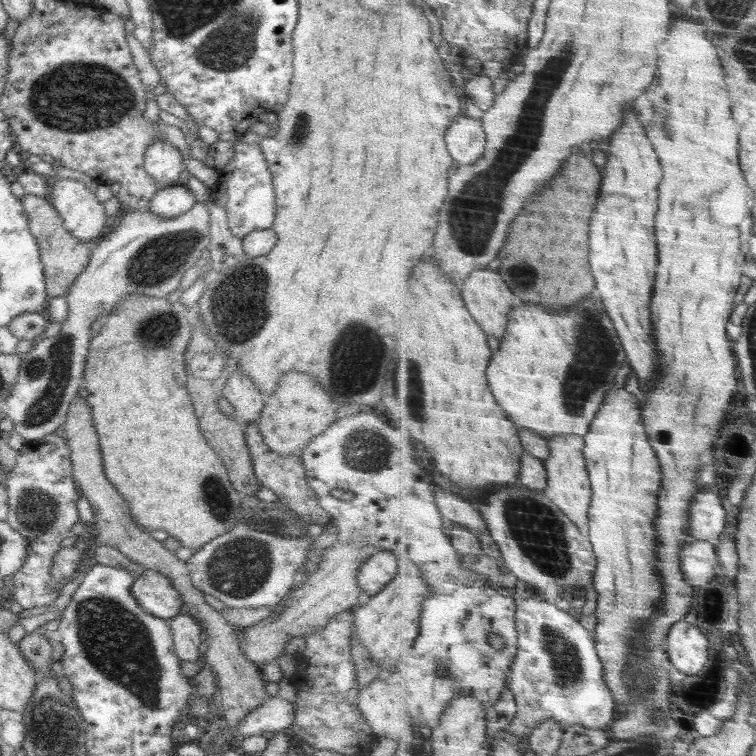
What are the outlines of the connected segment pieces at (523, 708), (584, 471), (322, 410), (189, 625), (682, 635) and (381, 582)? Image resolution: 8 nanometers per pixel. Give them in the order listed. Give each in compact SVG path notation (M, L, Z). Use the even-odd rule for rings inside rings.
M518 593L515 596L516 602L519 605L517 610L517 620L519 627L519 655L517 656L516 662L513 664L512 675L510 676L510 690L515 694L517 698L517 703L519 706L519 711L516 720L511 723L509 730L512 734L519 736L522 742L530 740L531 734L540 725L544 724L544 721L550 719L556 719L561 725L565 726L567 730L568 727L574 727L576 725L584 725L591 729L604 729L608 730L614 718L616 718L616 704L617 700L612 692L609 684L607 683L607 678L605 676L605 666L601 656L599 655L599 648L597 647L597 640L595 638L595 632L588 632L584 626L580 623L574 615L570 614L567 610L556 606L556 602L546 601L544 598L539 598L533 593Z
M582 435L555 436L554 438L550 437L549 443L552 456L544 460L549 470L549 484L544 491L545 496L550 497L552 501L556 501L556 504L559 504L559 507L576 524L586 529L591 521L590 512L594 496L591 472L585 456L587 439Z
M288 372L280 378L276 390L268 398L257 428L262 432L264 442L270 446L270 450L283 455L299 454L312 437L324 432L324 428L336 420L334 402L322 390L322 386L316 384L316 380L308 374Z
M178 613L167 620L167 626L172 632L172 640L176 656L179 660L196 662L200 651L200 635L202 628L198 620L188 613Z
M680 621L672 628L668 638L670 660L675 668L686 675L700 674L710 656L710 640L700 628Z
M376 550L359 567L356 573L357 585L363 597L374 596L380 592L397 572L401 572L402 560L390 551Z

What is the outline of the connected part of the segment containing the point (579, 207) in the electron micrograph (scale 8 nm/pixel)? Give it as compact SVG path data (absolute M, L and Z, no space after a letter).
M576 154L568 158L564 170L548 184L544 192L538 194L538 200L526 208L526 214L518 216L516 224L512 224L510 228L508 244L504 246L504 252L500 252L500 260L504 262L503 277L508 280L508 284L512 284L516 296L520 296L528 304L544 304L546 308L558 308L557 311L563 311L572 304L582 302L588 295L597 292L597 278L588 256L590 256L590 222L598 206L602 172L594 164L594 160L576 160L576 158L578 158Z

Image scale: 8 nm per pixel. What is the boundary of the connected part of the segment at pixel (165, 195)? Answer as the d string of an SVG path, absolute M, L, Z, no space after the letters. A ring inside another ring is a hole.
M178 184L158 189L150 201L149 208L155 215L172 219L190 215L196 203L197 200L192 191Z

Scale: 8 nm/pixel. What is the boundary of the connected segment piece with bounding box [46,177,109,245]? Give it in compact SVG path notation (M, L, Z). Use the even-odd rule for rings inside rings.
M50 179L46 199L63 218L65 229L89 245L109 222L104 205L79 180Z

